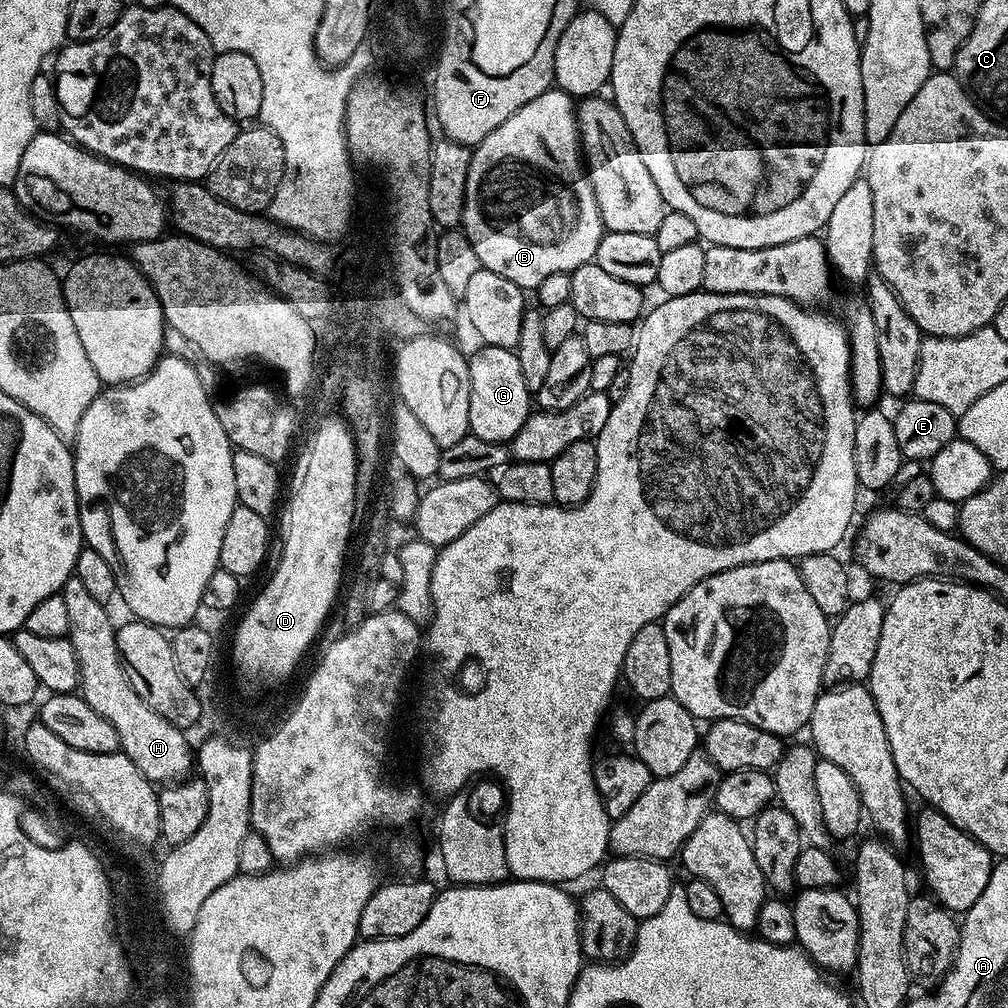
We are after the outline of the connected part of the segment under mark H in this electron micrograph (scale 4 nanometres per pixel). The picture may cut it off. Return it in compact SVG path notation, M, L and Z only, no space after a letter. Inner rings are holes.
M72 575L58 595L66 602L70 626L66 639L74 646L76 661L80 667L79 695L83 696L90 707L98 710L114 730L118 730L120 751L147 780L157 786L167 786L179 782L189 775L194 768L194 748L188 745L185 729L171 724L162 714L150 710L138 694L134 694L134 686L130 686L128 672L120 659L120 651L116 645L117 625L108 617L105 601L90 598L86 586L78 582Z

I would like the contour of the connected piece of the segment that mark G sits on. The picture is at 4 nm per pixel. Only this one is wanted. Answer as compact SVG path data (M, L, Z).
M480 346L476 353L471 353L468 369L470 370L470 422L469 433L486 442L510 442L522 430L533 407L534 400L522 378L522 366L511 348L489 348Z

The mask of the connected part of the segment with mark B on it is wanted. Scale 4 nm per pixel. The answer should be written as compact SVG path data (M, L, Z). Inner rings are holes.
M553 86L538 98L526 102L498 130L486 134L486 138L481 144L475 145L470 162L470 174L466 174L466 194L464 195L464 205L462 206L462 218L459 227L464 233L464 237L474 246L474 252L478 254L478 262L486 270L494 270L494 274L502 274L502 278L510 278L518 287L525 290L534 290L550 274L566 272L571 274L576 268L584 263L595 261L596 251L600 245L600 240L605 234L605 226L602 214L598 210L598 198L594 194L594 186L590 182L586 171L585 161L582 159L582 145L580 143L580 125L576 119L577 105L573 97L567 92L561 92L559 88Z

